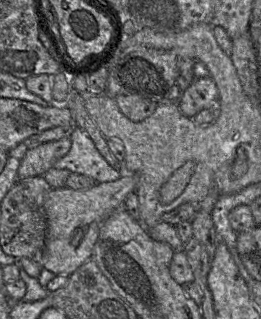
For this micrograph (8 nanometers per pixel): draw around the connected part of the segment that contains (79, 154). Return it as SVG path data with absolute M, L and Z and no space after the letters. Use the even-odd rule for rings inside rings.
M76 126L69 136L71 148L69 152L58 159L53 167L68 169L93 178L98 184L118 180L122 175L121 170L114 169L101 155L87 132Z

